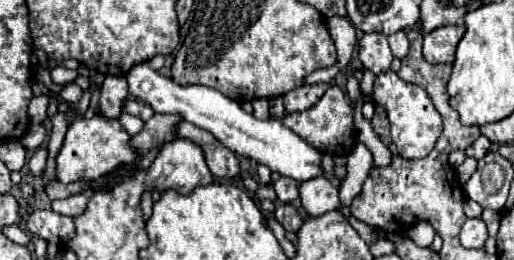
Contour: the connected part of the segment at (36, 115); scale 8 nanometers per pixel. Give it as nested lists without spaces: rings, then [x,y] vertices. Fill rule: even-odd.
[[[38,95],[38,97],[34,97],[32,101],[30,101],[30,111],[28,111],[28,115],[30,115],[30,121],[32,123],[44,123],[46,121],[46,109],[48,109],[48,97],[46,95]]]

